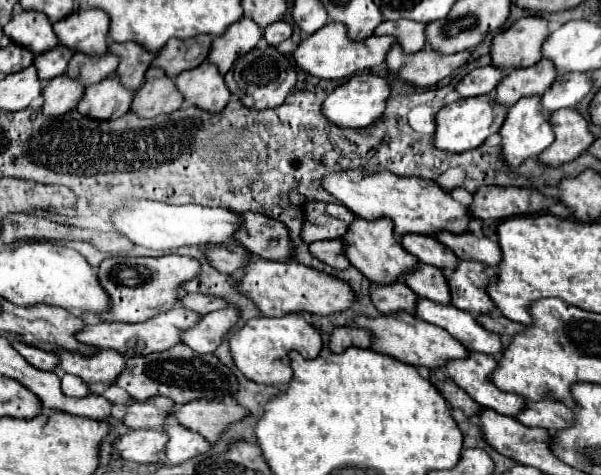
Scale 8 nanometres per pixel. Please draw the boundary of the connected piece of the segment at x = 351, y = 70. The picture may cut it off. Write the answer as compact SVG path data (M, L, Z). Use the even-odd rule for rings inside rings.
M327 23L323 29L315 31L313 35L309 35L299 43L299 47L293 53L293 59L299 65L299 69L307 71L309 75L315 75L321 79L349 79L351 75L363 69L383 65L385 55L393 43L395 43L395 37L389 37L389 35L383 35L383 37L371 35L365 41L351 41L347 39L347 29L343 25Z

